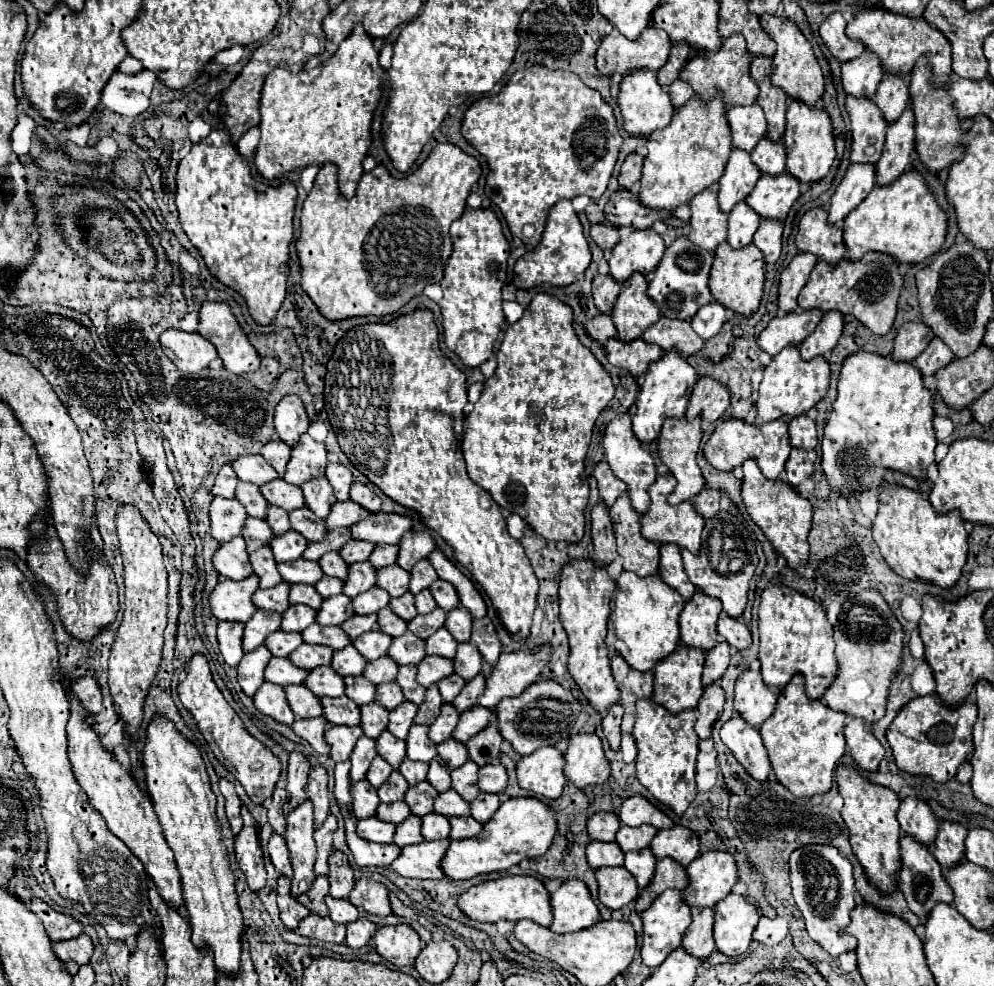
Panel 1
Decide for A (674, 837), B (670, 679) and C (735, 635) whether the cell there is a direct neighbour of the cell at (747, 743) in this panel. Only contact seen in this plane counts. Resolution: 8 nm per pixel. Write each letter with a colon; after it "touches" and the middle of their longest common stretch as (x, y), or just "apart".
A: apart
B: apart
C: apart

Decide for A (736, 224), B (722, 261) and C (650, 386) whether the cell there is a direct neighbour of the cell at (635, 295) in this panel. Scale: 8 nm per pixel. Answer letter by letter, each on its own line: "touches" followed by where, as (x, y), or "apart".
A: apart
B: apart
C: apart

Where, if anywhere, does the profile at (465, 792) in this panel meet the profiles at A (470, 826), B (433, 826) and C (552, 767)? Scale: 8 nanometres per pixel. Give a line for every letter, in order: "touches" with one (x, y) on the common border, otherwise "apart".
A: apart
B: apart
C: apart

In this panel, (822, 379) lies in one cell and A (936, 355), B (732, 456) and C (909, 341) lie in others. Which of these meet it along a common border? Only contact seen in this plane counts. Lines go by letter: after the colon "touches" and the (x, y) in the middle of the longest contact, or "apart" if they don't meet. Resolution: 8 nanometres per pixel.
A: apart
B: touches (762, 424)
C: apart

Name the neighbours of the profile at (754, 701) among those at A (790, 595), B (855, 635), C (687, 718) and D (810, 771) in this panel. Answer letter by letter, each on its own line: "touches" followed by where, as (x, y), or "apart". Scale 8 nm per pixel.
A: touches (765, 683)
B: apart
C: apart
D: touches (771, 713)

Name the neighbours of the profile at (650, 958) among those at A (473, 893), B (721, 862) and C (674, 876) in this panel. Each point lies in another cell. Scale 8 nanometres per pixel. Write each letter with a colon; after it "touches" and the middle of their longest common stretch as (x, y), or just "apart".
A: apart
B: touches (683, 901)
C: touches (659, 894)

